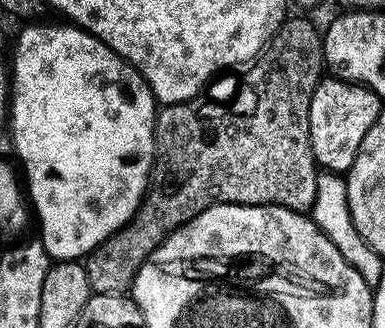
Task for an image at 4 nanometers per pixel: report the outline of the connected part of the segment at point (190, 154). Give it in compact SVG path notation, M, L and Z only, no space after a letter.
M293 17L282 22L266 48L241 71L219 76L191 101L163 104L157 110L154 168L146 196L134 216L84 258L88 283L94 293L125 294L133 286L142 264L152 251L160 248L167 235L213 205L282 205L298 213L313 210L319 172L310 142L310 104L324 76L322 37L320 29L308 18Z

